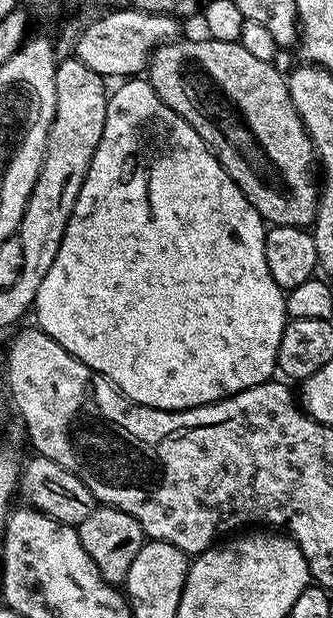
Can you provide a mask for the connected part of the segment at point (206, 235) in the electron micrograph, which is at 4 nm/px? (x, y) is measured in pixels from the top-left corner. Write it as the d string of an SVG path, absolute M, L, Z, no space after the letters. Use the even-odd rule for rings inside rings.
M125 79L118 85L121 86L109 93L107 119L103 119L103 139L99 139L99 147L95 147L95 155L91 159L87 179L83 179L79 199L75 199L75 207L71 211L71 219L67 223L67 231L63 235L59 255L55 257L55 263L51 263L51 271L47 271L47 279L43 279L43 284L39 286L35 306L35 314L37 313L36 324L44 333L51 335L51 339L55 339L55 343L62 345L71 356L79 359L84 365L94 369L95 372L103 374L107 380L112 381L126 397L130 397L137 405L146 405L152 409L167 409L170 411L194 409L200 405L212 405L215 401L222 401L224 397L233 397L236 393L243 392L244 389L250 389L259 383L270 380L277 369L277 352L279 351L281 336L287 324L287 314L285 312L286 294L275 283L275 279L271 279L271 271L267 271L267 263L265 262L267 225L266 222L258 218L255 207L251 207L251 203L243 195L243 191L239 191L239 187L234 181L228 180L227 171L217 162L217 156L213 154L212 149L206 147L205 140L182 117L175 115L175 111L171 111L171 107L167 107L167 103L163 103L163 99L159 99L159 95L155 95L155 91L149 86L148 80Z

